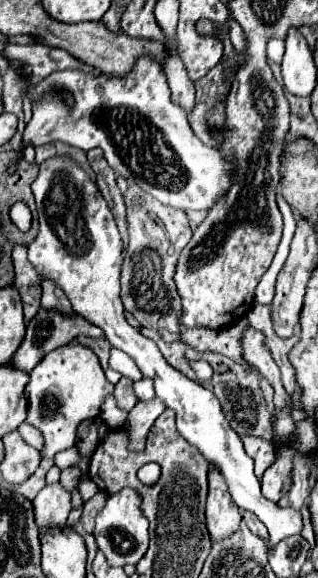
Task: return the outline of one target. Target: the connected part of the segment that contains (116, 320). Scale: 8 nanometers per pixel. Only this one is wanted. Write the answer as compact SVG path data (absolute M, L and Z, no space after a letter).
M61 156L49 158L39 166L39 176L35 178L31 190L35 194L41 226L39 234L29 244L29 262L35 266L39 276L53 280L69 298L73 310L87 318L91 324L99 326L111 346L127 352L141 370L143 378L151 378L155 382L155 394L165 402L167 408L177 414L179 434L223 474L235 504L241 510L251 510L253 514L257 514L257 518L267 526L269 550L273 550L279 540L301 534L301 512L283 510L275 502L263 498L261 482L253 472L253 458L247 456L241 438L223 416L221 404L215 394L211 394L199 382L183 376L163 358L153 340L145 338L139 330L127 324L123 316L123 302L119 298L119 274L123 264L121 236L99 188L73 160Z

